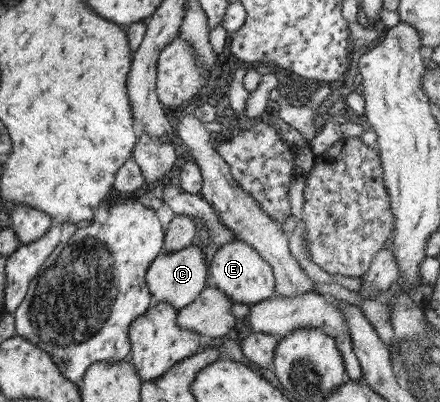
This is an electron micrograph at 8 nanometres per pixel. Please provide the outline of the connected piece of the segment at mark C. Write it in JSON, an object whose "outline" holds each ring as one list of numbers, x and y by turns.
{"outline":[[191,244,180,251,157,255,150,262,145,273,148,293,156,299,157,303,172,304,176,311,196,299,196,296,205,289,204,280,206,279,208,279,206,260,202,258,200,249]]}

